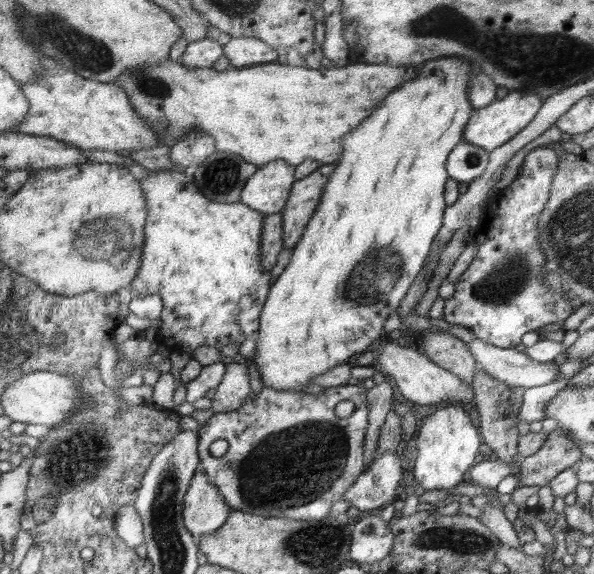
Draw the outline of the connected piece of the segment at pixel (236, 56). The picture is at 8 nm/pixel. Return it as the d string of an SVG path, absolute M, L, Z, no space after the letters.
M233 38L223 46L223 54L229 57L231 66L241 68L263 63L275 63L278 52L266 41L256 38Z

